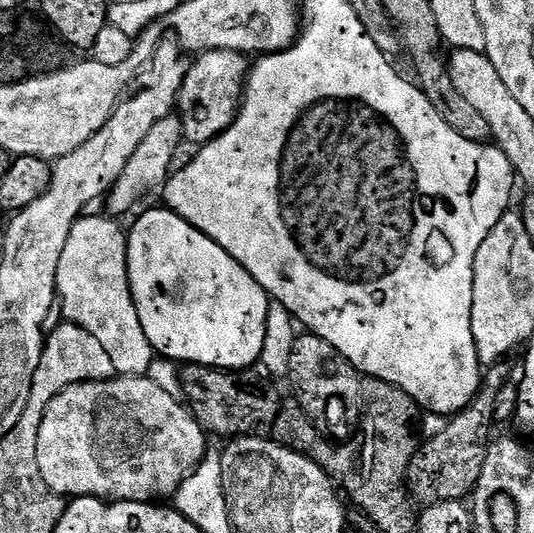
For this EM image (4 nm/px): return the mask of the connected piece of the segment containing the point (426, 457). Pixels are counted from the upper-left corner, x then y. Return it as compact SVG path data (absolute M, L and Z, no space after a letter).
M504 360L486 367L475 398L460 413L454 415L431 439L424 441L407 469L407 489L412 499L424 507L438 502L458 502L474 495L481 468L485 468L487 447L492 441L491 426L497 406L497 392L512 381L510 361Z

